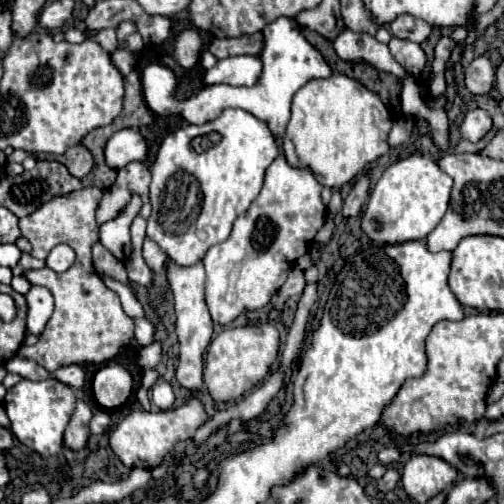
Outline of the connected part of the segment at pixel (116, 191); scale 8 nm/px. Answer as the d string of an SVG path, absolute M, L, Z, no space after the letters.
M133 161L119 169L117 181L111 189L105 191L103 201L97 211L97 223L103 225L111 219L115 219L131 201L133 195L147 197L149 195L149 183L151 183L151 173L145 163Z

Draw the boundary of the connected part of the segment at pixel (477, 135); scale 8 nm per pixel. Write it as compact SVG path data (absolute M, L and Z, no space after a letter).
M471 109L461 123L461 135L467 141L477 143L491 129L491 115L485 109Z

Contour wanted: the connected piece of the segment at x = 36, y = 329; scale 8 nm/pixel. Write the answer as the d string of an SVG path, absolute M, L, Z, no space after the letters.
M31 287L27 299L27 333L39 335L53 313L53 297L45 287Z

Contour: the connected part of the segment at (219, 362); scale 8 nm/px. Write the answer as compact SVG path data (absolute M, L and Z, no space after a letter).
M267 323L261 327L239 327L221 331L209 345L205 357L203 379L209 389L209 395L215 403L239 399L249 393L259 381L263 381L275 363L279 353L279 331L275 325Z

